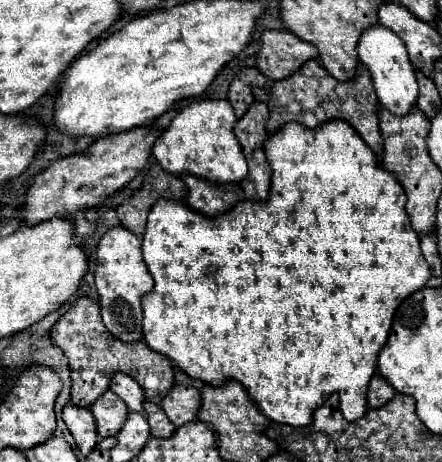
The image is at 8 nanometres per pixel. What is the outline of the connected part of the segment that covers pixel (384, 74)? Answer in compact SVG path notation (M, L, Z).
M372 25L370 29L364 29L360 33L358 57L370 71L370 77L372 77L378 101L386 109L392 109L392 113L404 115L416 103L418 85L416 85L414 67L412 67L412 63L408 59L406 47L400 41L400 37L396 37L396 33L392 33L392 29L386 29L384 25Z

